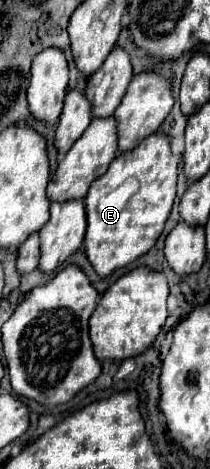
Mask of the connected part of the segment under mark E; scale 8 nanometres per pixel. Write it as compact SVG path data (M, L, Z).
M153 133L133 151L121 151L107 173L93 181L85 197L85 253L99 277L107 277L115 269L129 265L155 245L173 207L177 171L179 157L173 153L169 137Z

